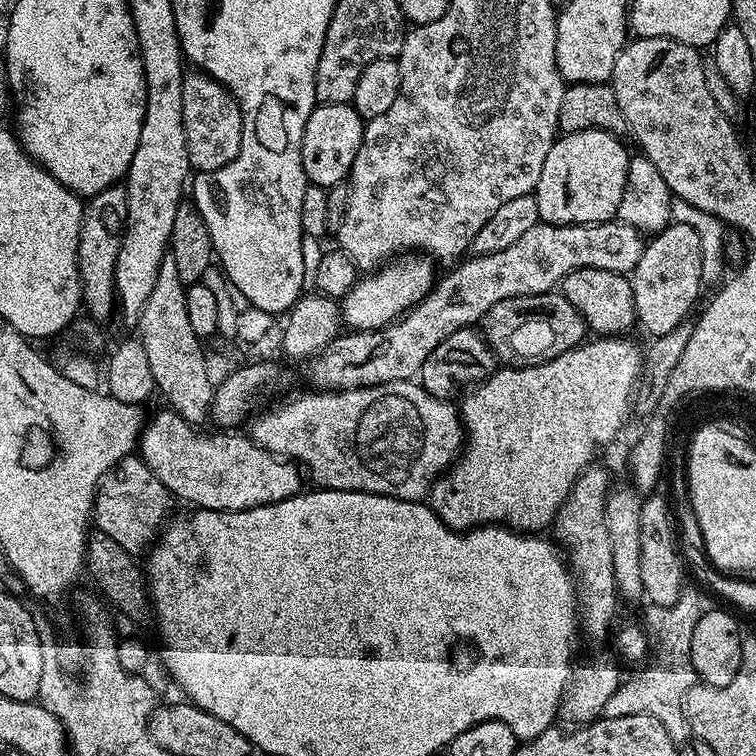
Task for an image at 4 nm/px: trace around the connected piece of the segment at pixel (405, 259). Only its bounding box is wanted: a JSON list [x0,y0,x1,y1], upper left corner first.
[342,254,434,330]

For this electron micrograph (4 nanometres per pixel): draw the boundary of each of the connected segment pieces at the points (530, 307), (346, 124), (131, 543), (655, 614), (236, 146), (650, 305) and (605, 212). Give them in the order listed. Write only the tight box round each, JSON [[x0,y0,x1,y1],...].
[[482,290,586,368],[302,104,365,189],[92,455,174,554],[601,588,702,748],[182,70,242,173],[630,222,702,337],[534,128,630,224]]

